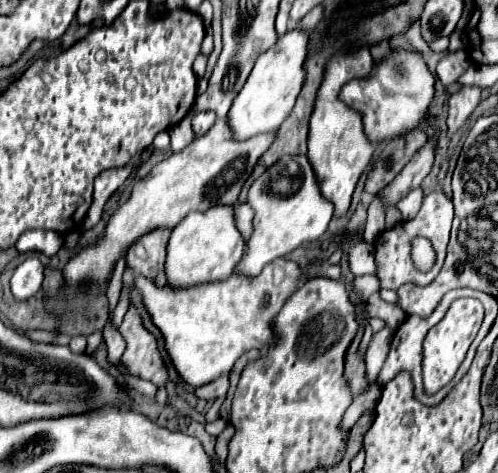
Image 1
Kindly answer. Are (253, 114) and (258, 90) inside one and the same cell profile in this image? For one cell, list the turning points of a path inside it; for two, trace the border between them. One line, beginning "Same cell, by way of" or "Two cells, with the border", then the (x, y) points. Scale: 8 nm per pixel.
Same cell, by way of (258, 102)

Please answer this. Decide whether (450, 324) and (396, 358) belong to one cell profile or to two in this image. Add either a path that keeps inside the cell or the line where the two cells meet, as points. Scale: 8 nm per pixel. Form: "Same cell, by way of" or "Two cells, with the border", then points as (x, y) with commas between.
Two cells, with the border (442, 389), (433, 394), (425, 391), (424, 384), (422, 384), (422, 346), (426, 334), (444, 317), (446, 310), (457, 299)

